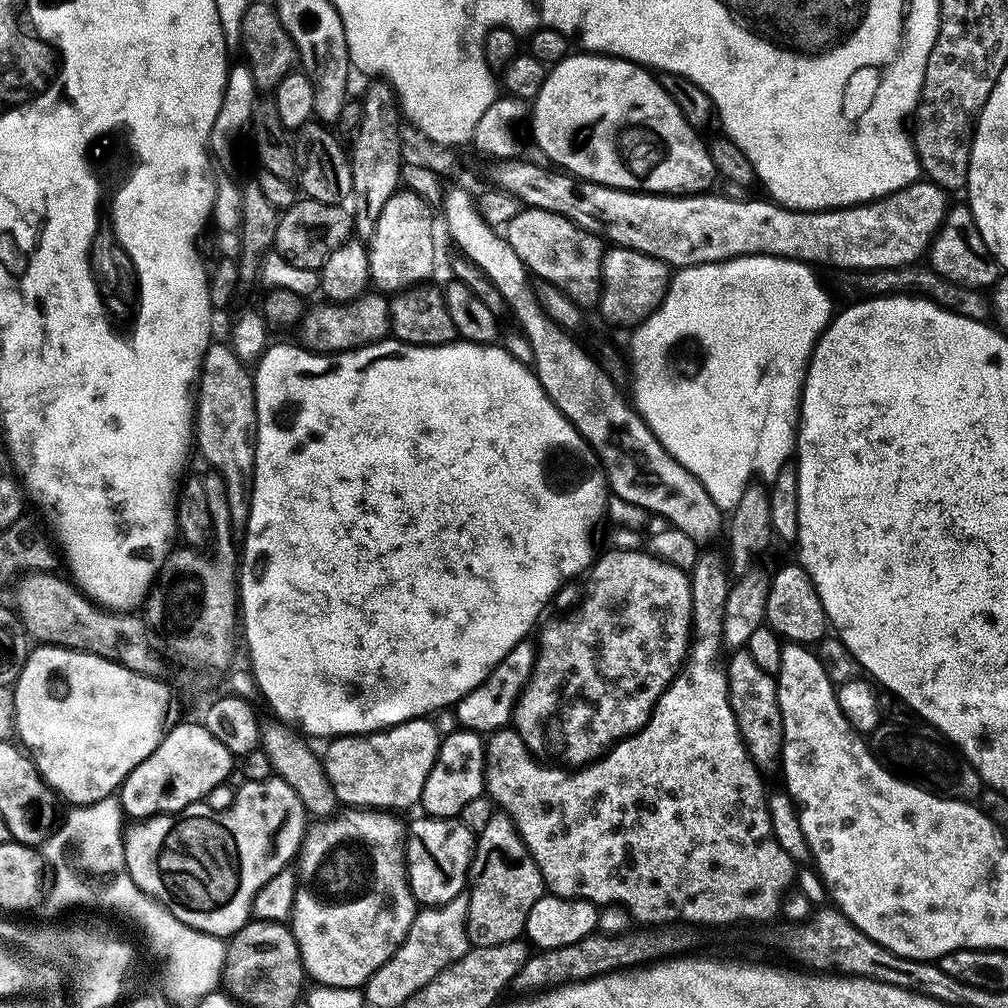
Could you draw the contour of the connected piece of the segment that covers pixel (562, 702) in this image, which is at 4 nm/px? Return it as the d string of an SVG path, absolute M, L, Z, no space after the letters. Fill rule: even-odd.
M612 548L611 550L607 550L608 552L604 552L595 557L594 563L591 565L590 571L587 573L588 576L588 588L586 584L586 593L583 595L581 604L579 607L575 609L571 614L565 615L565 620L552 620L548 625L545 626L544 629L541 627L539 629L540 632L540 640L538 639L538 653L536 657L536 668L532 672L532 676L528 679L528 684L524 688L524 693L520 695L520 700L516 703L516 710L514 713L514 727L517 734L522 738L522 742L525 744L527 748L531 748L533 753L541 754L540 752L545 752L545 757L555 758L557 761L563 762L568 766L583 766L586 764L591 764L594 760L599 760L601 756L604 755L605 752L608 751L609 748L612 747L613 744L619 742L619 740L624 739L626 736L631 736L634 732L639 732L641 728L644 727L645 724L648 723L649 718L652 716L652 711L656 708L656 703L658 702L658 698L661 694L663 694L666 689L672 684L672 679L676 677L677 672L680 671L684 666L684 661L688 655L688 650L690 647L690 637L692 635L692 595L690 594L690 576L687 571L682 569L675 568L672 564L668 564L664 560L660 560L658 557L653 556L650 551L637 550L636 548L632 548L630 550L622 550L618 548ZM652 652L661 652L664 655L664 660L660 660L656 664L657 672L648 672L652 668L652 663L655 662L656 656Z

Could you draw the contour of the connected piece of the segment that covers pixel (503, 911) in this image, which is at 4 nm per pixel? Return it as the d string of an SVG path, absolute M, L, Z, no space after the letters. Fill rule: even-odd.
M497 810L486 822L486 830L482 830L475 837L472 866L468 870L468 942L477 948L508 944L512 940L520 940L524 936L526 918L530 918L530 909L534 902L546 894L544 879L516 828L515 821L503 810Z

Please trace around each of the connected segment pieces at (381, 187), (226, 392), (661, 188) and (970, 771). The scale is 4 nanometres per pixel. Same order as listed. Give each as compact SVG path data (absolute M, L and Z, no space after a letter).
M376 78L362 95L362 118L354 130L356 136L350 144L350 163L352 165L352 196L356 200L354 208L354 228L361 237L371 237L382 206L401 187L400 160L400 120L402 109L396 99L392 85L383 78Z
M213 342L208 345L200 363L198 387L194 392L194 444L226 482L232 523L236 526L247 525L250 514L250 485L256 465L255 431L256 386L253 373L227 343Z
M570 54L565 60L551 65L550 71L545 75L544 85L530 108L530 124L532 120L532 136L536 139L538 147L544 151L543 159L551 162L557 169L563 170L589 184L598 184L608 190L623 190L625 192L638 192L641 194L667 194L669 196L695 196L709 191L712 179L717 179L718 173L714 162L708 153L708 145L702 139L701 133L693 128L690 122L678 110L672 93L660 85L659 79L649 69L632 64L629 60L619 60L616 56L601 56L599 54Z
M881 722L870 733L870 747L877 762L894 778L910 786L918 786L935 796L945 796L948 800L975 801L982 791L982 781L976 773L976 767L965 758L963 752L952 744L941 732L923 722L900 724L904 722Z

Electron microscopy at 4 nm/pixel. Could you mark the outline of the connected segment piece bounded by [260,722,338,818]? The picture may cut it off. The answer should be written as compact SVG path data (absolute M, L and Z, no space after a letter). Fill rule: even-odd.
M279 722L271 723L272 724L265 723L260 729L260 748L263 749L266 756L268 756L273 773L287 782L294 792L298 794L302 806L308 811L309 817L331 818L337 815L338 801L334 794L334 786L330 786L330 778L326 774L324 761L318 755L318 752L315 752L315 750L308 745L311 743L295 729L289 728L287 725Z

